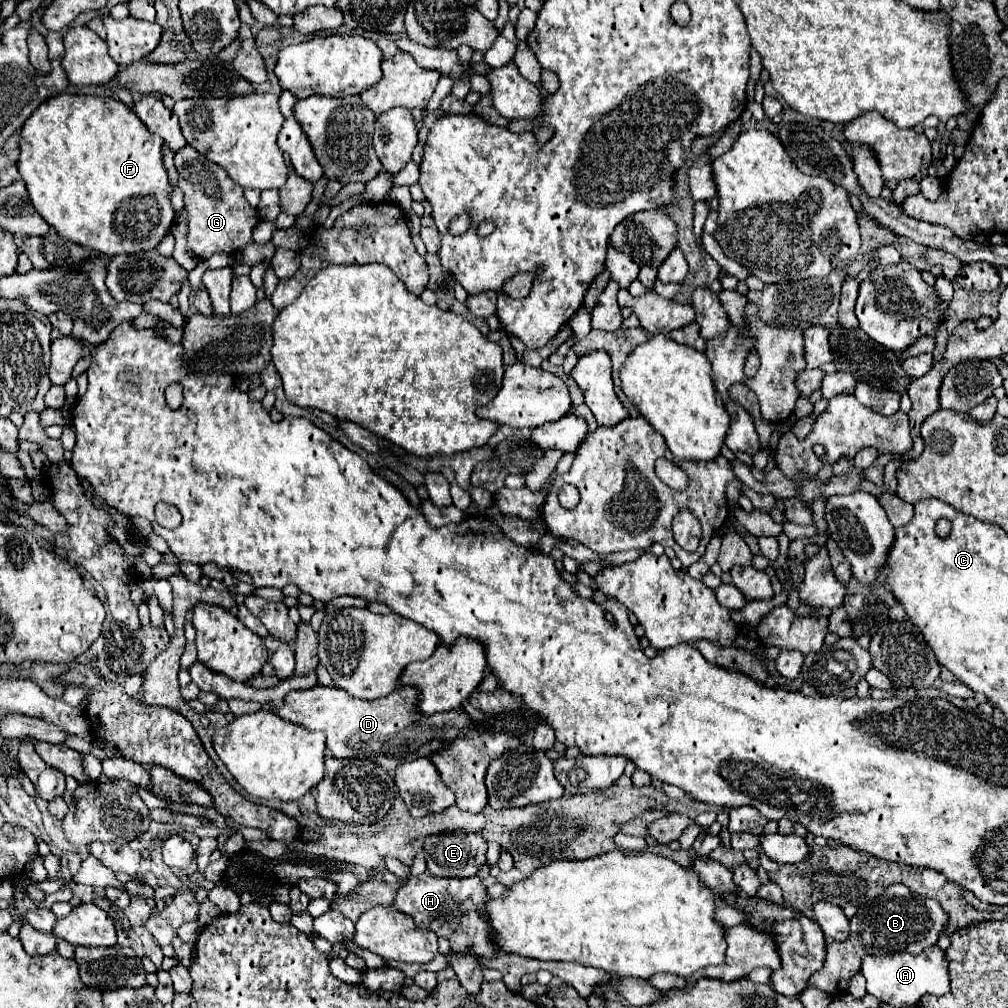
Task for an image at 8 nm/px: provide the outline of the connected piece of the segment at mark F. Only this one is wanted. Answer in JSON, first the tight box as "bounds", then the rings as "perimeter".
{"bounds":[18,93,174,257],"perimeter":[[[62,93],[52,97],[50,101],[46,101],[44,105],[40,105],[40,109],[36,109],[36,113],[32,113],[32,117],[28,117],[28,121],[24,123],[22,135],[20,135],[20,159],[18,159],[18,171],[28,187],[30,199],[34,209],[44,217],[44,221],[48,221],[50,227],[56,229],[56,233],[72,243],[84,245],[90,251],[96,251],[100,255],[106,257],[114,257],[118,253],[140,253],[140,251],[148,251],[154,249],[164,235],[170,233],[172,221],[174,221],[174,209],[170,203],[170,195],[172,195],[172,185],[168,181],[168,173],[166,167],[162,163],[162,139],[152,135],[148,131],[148,127],[136,117],[136,113],[126,107],[124,103],[120,103],[114,97],[98,97],[98,95],[70,95],[70,93]]]}

